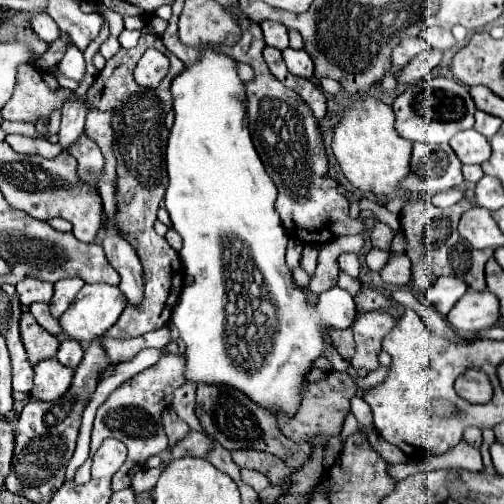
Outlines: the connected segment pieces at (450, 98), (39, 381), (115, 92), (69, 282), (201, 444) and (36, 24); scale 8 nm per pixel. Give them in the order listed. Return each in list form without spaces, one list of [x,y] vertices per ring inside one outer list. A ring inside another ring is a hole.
[[[428,77],[404,93],[400,93],[394,103],[392,103],[396,123],[394,129],[400,137],[416,143],[448,143],[458,131],[466,131],[474,125],[474,101],[470,97],[470,91],[456,83],[454,79],[444,79],[444,77]]]
[[[44,359],[34,365],[34,389],[30,391],[32,397],[40,401],[54,401],[66,393],[74,377],[74,369],[60,365],[60,361]]]
[[[142,31],[140,41],[134,49],[120,49],[112,59],[108,59],[108,65],[102,73],[96,75],[94,85],[88,89],[88,101],[94,109],[112,111],[112,129],[114,129],[114,155],[118,159],[118,215],[116,223],[122,231],[122,235],[136,247],[138,257],[144,267],[144,281],[146,291],[140,305],[128,305],[116,325],[104,335],[112,339],[132,339],[150,331],[156,331],[164,327],[172,317],[172,307],[178,301],[178,291],[182,289],[182,263],[168,245],[168,241],[154,231],[156,211],[160,207],[160,201],[164,199],[166,187],[168,187],[168,173],[164,165],[164,149],[168,143],[168,129],[164,125],[164,115],[172,111],[172,93],[170,83],[176,75],[184,71],[184,63],[172,55],[162,39],[156,33]],[[146,49],[158,49],[170,59],[170,68],[166,77],[156,89],[144,89],[134,81],[134,67],[138,65],[140,57]]]
[[[72,277],[72,279],[64,279],[54,283],[54,297],[50,301],[50,313],[58,319],[74,301],[74,297],[78,295],[78,291],[84,287],[84,281]]]
[[[190,431],[184,439],[180,439],[176,445],[170,447],[170,459],[178,459],[178,457],[204,457],[210,449],[210,437],[198,431]]]
[[[36,11],[36,13],[30,13],[30,27],[32,31],[40,37],[40,41],[46,41],[46,43],[52,43],[60,37],[60,29],[58,25],[54,23],[54,19],[44,13],[44,11]]]

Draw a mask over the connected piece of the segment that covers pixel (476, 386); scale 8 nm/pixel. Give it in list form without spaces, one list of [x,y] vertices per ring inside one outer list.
[[[470,369],[456,379],[456,393],[470,403],[488,403],[492,399],[492,385],[482,371]]]

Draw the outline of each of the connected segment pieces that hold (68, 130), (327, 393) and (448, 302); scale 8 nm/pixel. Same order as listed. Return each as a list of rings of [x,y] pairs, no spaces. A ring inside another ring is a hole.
[[[74,101],[64,103],[62,123],[60,123],[60,131],[58,131],[58,143],[62,145],[64,151],[68,151],[84,133],[84,117],[86,117],[84,105],[78,105]]]
[[[332,371],[328,373],[326,379],[318,383],[308,383],[304,387],[304,399],[302,405],[292,421],[286,421],[280,417],[280,431],[290,439],[290,441],[302,441],[308,435],[338,435],[344,423],[344,417],[348,415],[350,409],[350,399],[356,395],[356,385],[350,379],[348,373]]]
[[[438,277],[428,293],[428,299],[436,311],[446,315],[466,291],[468,285],[466,281],[460,281],[460,277]]]

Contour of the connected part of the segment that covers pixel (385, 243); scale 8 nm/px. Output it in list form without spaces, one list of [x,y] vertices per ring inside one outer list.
[[[376,220],[372,233],[370,233],[370,239],[372,239],[372,247],[380,249],[380,251],[390,251],[390,241],[394,237],[394,231],[382,223],[382,221]]]

